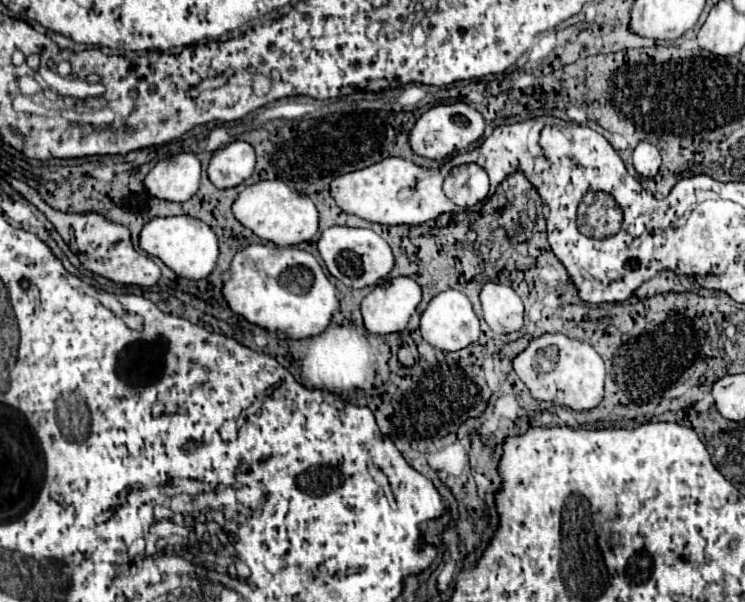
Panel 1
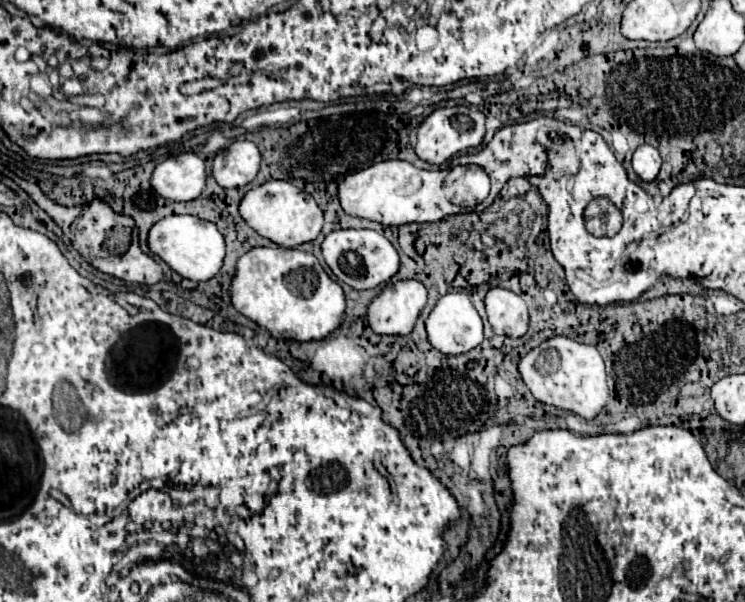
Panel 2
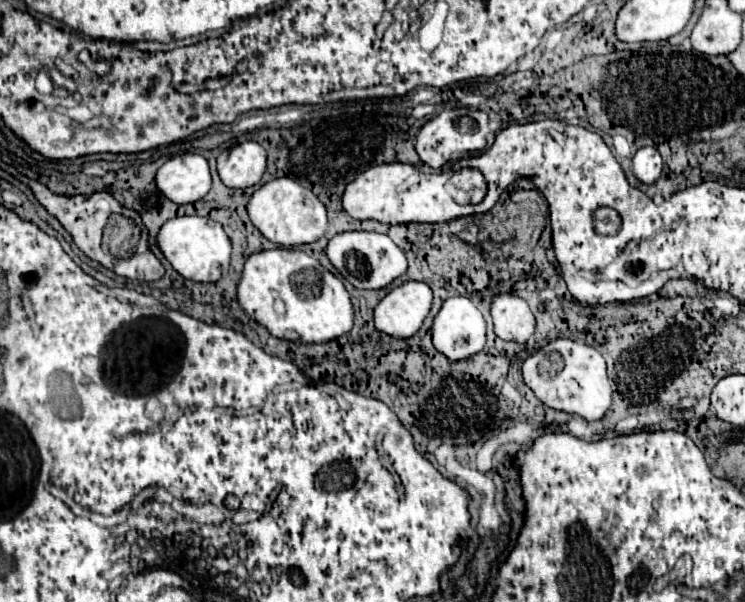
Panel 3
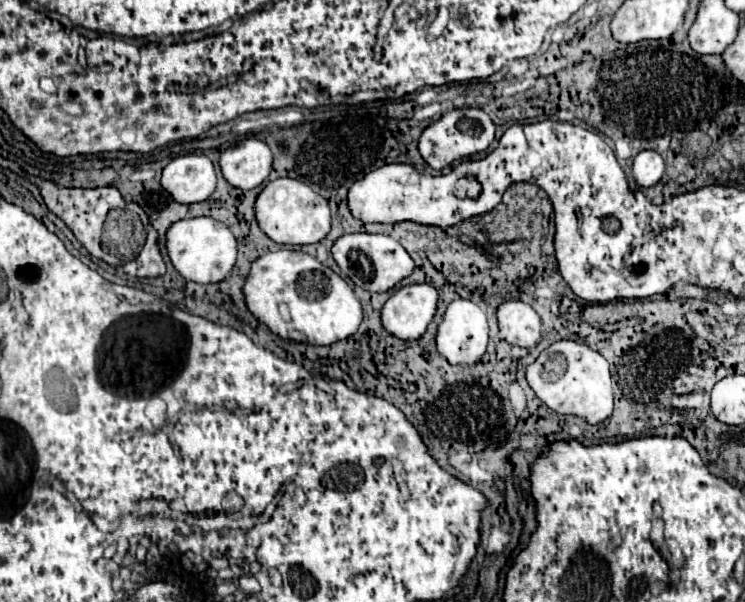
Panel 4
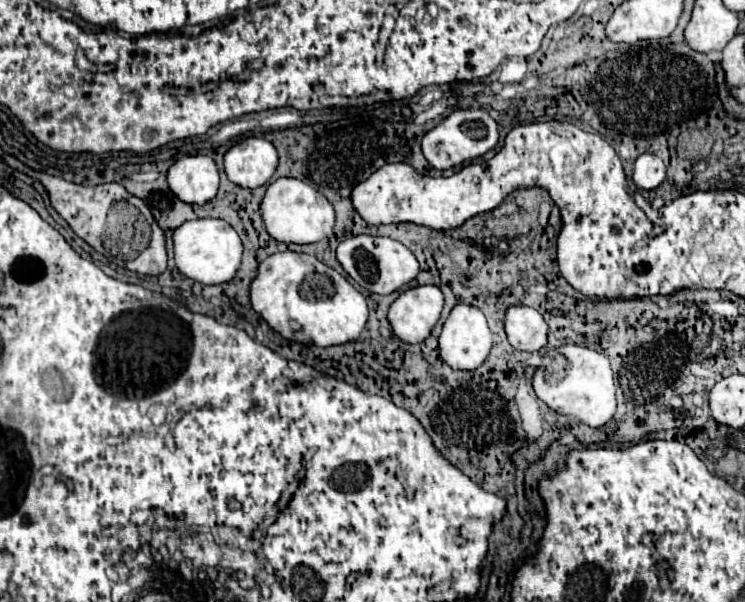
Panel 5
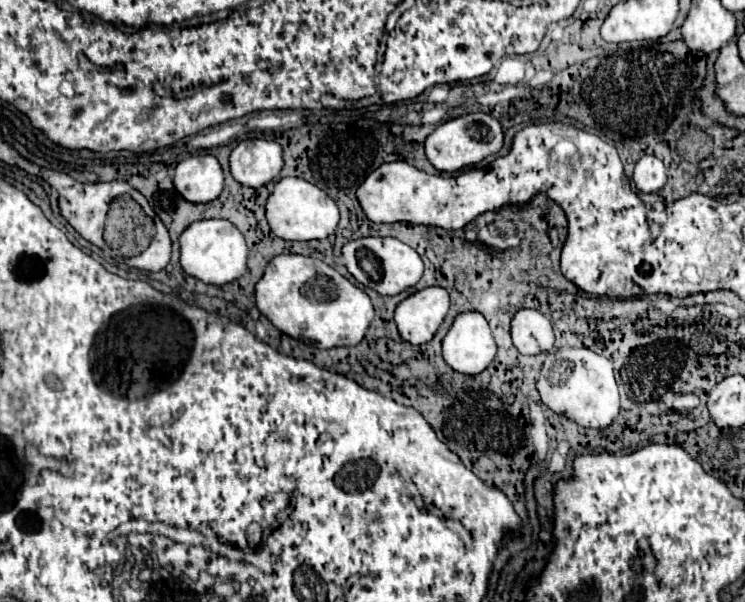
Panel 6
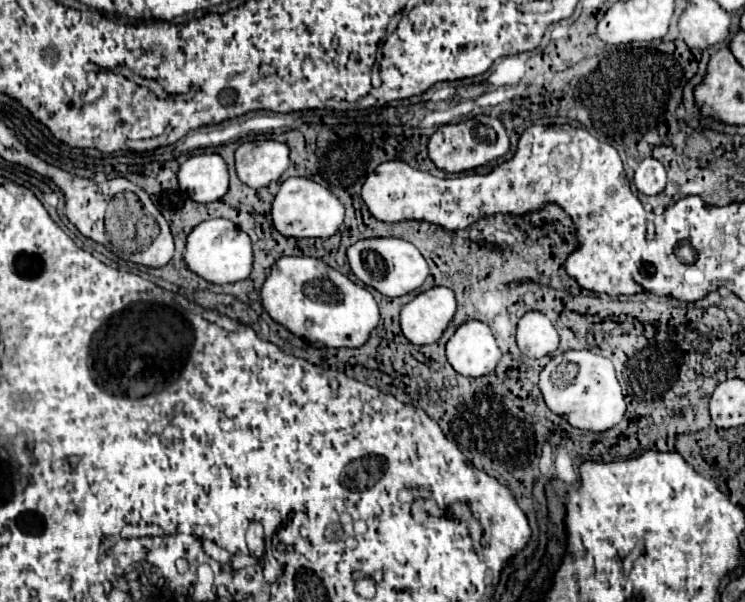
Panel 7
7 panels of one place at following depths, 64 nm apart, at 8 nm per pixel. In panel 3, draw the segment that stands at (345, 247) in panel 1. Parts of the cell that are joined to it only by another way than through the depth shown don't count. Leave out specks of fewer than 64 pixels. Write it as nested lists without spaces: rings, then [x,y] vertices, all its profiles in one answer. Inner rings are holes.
[[[340,232],[334,238],[330,238],[326,246],[328,260],[332,266],[346,278],[354,288],[384,288],[394,278],[402,276],[406,272],[406,256],[402,250],[386,236],[378,232]],[[350,256],[352,256],[352,268],[350,268]]]

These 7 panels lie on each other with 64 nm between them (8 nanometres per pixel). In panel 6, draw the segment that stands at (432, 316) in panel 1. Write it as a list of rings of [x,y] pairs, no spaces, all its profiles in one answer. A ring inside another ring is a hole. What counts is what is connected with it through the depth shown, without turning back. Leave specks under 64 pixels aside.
[[[462,312],[442,340],[442,356],[462,374],[480,374],[496,356],[496,344],[480,312]]]

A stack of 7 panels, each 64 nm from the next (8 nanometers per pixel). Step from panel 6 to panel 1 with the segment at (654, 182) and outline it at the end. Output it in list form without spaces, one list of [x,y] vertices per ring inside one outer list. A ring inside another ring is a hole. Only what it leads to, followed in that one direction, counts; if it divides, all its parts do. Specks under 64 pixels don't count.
[[[640,142],[634,148],[634,168],[640,176],[652,178],[660,168],[660,152],[650,142]]]

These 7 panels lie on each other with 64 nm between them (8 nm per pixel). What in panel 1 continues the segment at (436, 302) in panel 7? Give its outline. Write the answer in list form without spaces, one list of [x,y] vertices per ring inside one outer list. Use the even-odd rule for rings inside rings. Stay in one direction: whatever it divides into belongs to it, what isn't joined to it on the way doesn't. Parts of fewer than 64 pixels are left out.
[[[392,278],[390,282],[374,286],[360,304],[366,330],[372,334],[404,330],[420,300],[422,288],[412,278]]]

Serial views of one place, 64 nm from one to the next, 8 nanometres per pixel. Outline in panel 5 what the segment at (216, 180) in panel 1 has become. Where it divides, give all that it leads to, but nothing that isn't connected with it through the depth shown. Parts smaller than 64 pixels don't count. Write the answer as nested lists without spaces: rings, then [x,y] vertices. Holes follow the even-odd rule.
[[[246,138],[234,144],[224,156],[224,170],[230,182],[240,188],[264,186],[278,164],[276,148],[264,138]]]

